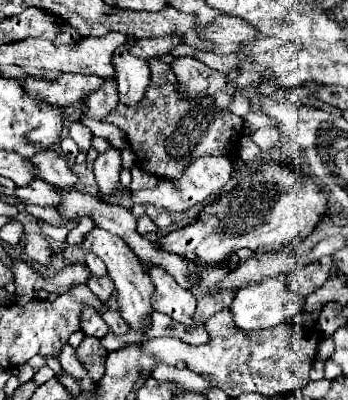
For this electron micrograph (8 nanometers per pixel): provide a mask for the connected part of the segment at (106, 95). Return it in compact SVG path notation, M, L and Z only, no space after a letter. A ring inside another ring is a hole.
M107 78L107 82L85 100L85 108L87 108L85 116L97 122L105 122L105 118L111 112L115 112L117 104L119 104L119 98L115 90L115 80Z

